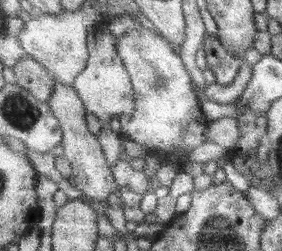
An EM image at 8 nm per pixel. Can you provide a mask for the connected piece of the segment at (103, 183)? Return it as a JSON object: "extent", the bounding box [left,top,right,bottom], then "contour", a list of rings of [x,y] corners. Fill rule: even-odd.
{"extent":[49,81,120,204],"contour":[[[56,81],[53,89],[53,97],[49,101],[54,115],[60,120],[61,130],[64,132],[62,146],[64,157],[73,166],[71,184],[84,193],[84,198],[101,204],[109,198],[109,194],[118,193],[120,184],[116,181],[112,168],[108,164],[108,158],[104,154],[99,136],[92,133],[88,127],[88,109],[81,96],[74,87],[69,87]]]}

